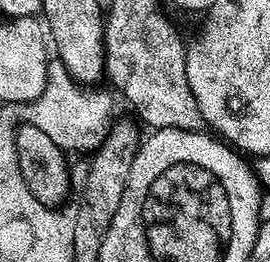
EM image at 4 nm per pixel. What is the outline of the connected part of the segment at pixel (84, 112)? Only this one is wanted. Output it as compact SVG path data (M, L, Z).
M64 71L64 80L66 92L50 92L50 96L46 96L46 108L38 108L38 122L33 125L67 153L91 153L100 147L114 123L112 98L102 88L76 83L68 71Z

